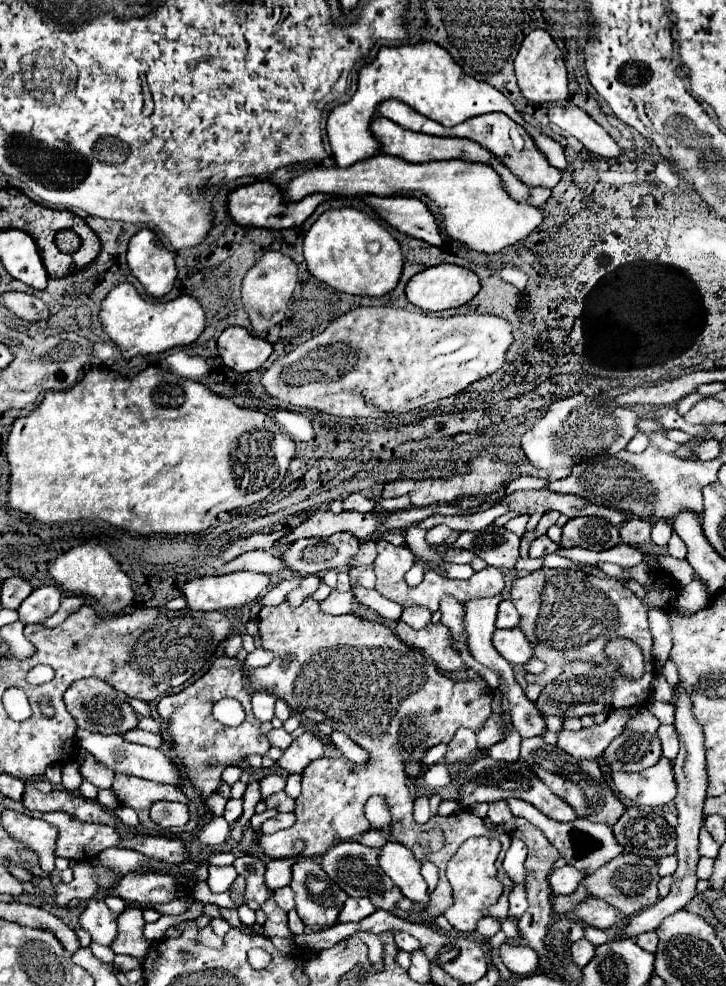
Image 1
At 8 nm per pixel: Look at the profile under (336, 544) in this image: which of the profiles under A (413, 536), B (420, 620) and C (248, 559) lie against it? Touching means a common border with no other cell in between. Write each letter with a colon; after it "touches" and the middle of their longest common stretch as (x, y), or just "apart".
A: apart
B: apart
C: touches (283, 561)

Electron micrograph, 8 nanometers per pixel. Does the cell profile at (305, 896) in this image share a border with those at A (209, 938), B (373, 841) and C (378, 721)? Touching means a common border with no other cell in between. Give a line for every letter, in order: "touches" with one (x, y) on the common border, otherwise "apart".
A: apart
B: apart
C: touches (307, 856)

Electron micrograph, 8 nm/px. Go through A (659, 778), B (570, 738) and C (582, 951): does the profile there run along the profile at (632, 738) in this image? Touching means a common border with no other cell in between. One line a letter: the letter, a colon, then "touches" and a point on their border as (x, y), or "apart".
A: touches (625, 771)
B: touches (621, 732)
C: apart

